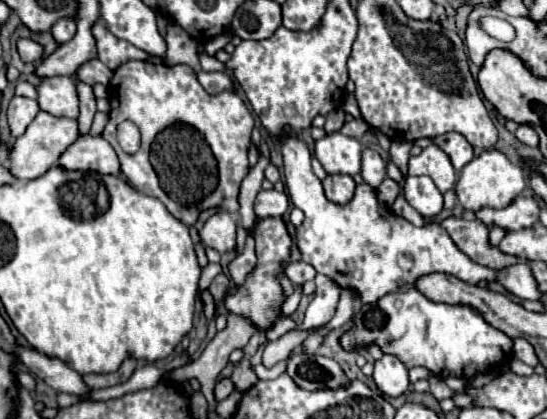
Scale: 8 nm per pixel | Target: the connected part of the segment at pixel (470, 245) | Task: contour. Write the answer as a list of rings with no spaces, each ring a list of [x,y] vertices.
[[[448,217],[442,221],[442,227],[448,231],[456,247],[466,253],[472,261],[486,265],[486,267],[508,267],[514,263],[520,263],[522,259],[514,255],[502,253],[498,247],[494,247],[488,239],[488,227],[474,219],[458,219],[458,217]]]

